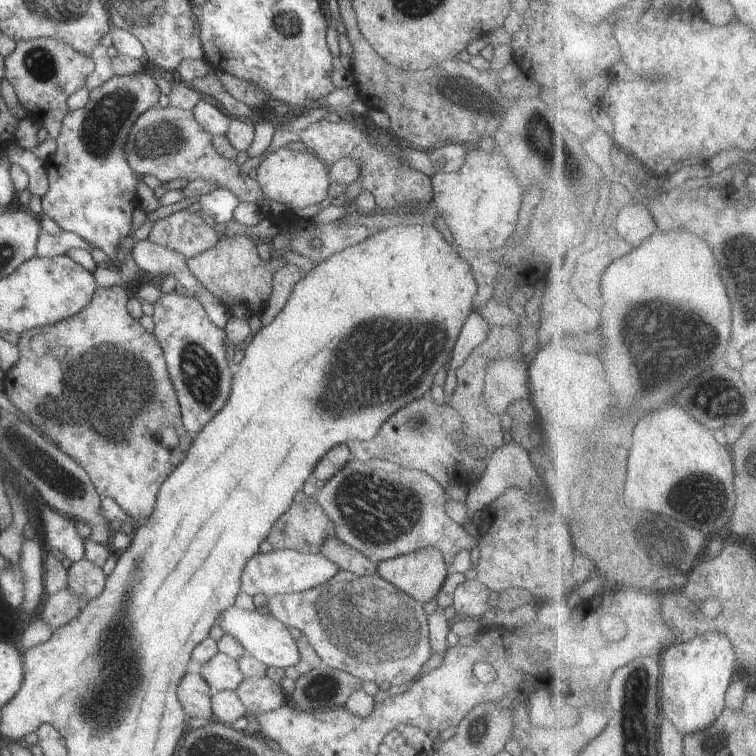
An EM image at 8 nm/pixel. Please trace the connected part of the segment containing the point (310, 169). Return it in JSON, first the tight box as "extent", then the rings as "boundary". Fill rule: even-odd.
{"extent":[256,147,331,212],"boundary":[[[285,147],[269,151],[266,158],[256,169],[256,180],[266,198],[286,204],[290,212],[295,208],[319,205],[328,196],[331,181],[328,176],[328,166],[312,152],[293,151]]]}

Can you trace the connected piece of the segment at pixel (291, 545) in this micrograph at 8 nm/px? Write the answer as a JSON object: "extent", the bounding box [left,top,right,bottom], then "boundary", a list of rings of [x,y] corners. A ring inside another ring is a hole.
{"extent":[267,491,335,553],"boundary":[[[298,491],[293,498],[290,508],[274,522],[267,536],[267,541],[274,549],[294,549],[303,553],[318,553],[322,542],[335,534],[335,524],[317,503],[314,497]]]}

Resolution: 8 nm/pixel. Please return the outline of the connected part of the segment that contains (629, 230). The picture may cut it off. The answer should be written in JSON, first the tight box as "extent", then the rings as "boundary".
{"extent":[620,206,658,244],"boundary":[[[630,206],[620,214],[620,234],[630,240],[630,244],[642,244],[658,232],[658,224],[648,206]]]}

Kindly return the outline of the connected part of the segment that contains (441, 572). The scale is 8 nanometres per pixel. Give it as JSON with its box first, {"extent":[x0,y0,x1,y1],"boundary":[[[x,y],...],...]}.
{"extent":[377,547,450,602],"boundary":[[[424,547],[413,553],[397,556],[377,564],[377,575],[393,584],[398,590],[405,592],[417,601],[430,602],[439,598],[439,590],[450,572],[442,553],[434,547]]]}

